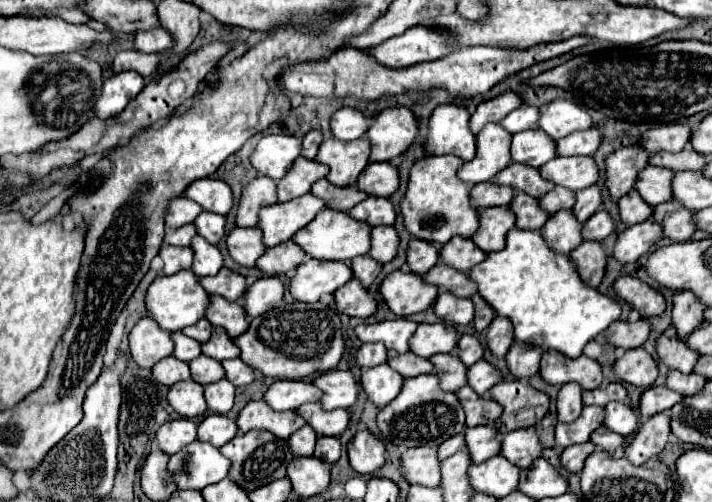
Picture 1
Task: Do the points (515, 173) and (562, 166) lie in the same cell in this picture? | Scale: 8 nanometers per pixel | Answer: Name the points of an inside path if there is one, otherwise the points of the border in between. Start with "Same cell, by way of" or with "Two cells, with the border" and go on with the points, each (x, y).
Two cells, with the border (540, 168), (543, 177), (546, 177), (549, 181), (553, 181), (553, 183), (556, 186)

